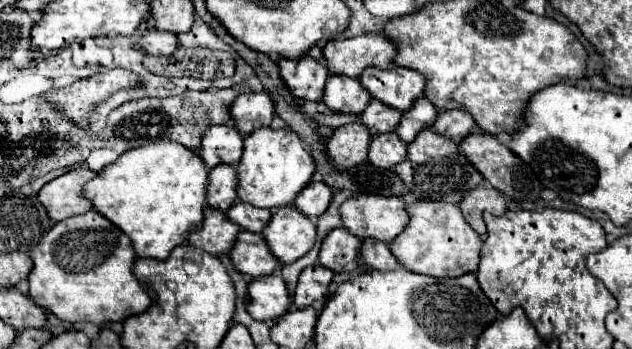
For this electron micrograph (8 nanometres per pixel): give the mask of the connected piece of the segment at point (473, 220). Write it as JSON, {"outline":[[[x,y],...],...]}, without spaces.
{"outline":[[[476,188],[476,190],[470,190],[464,200],[460,202],[460,208],[462,208],[462,214],[464,214],[464,220],[482,236],[486,238],[486,224],[482,220],[482,214],[484,212],[490,212],[494,216],[502,216],[508,206],[506,206],[506,198],[494,190],[494,188]]]}

